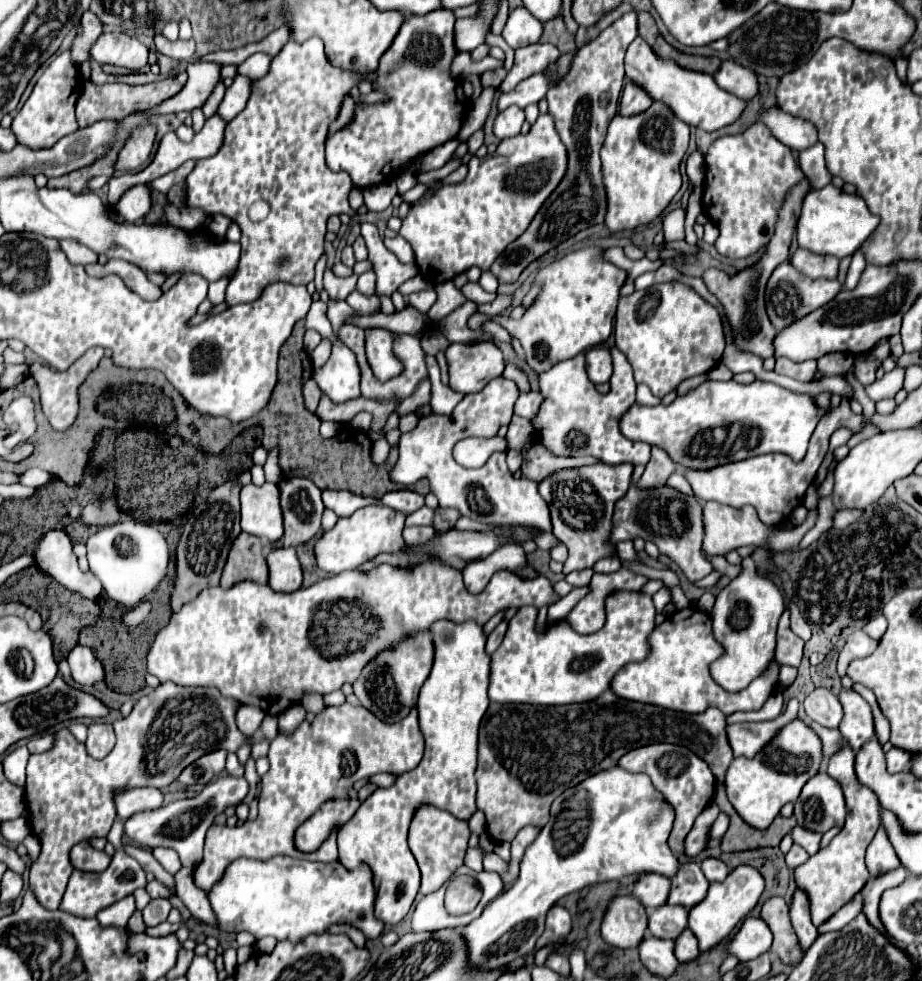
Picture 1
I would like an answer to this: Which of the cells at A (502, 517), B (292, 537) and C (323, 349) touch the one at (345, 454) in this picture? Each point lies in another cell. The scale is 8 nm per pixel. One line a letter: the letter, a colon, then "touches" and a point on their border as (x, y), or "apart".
A: touches (397, 458)
B: touches (305, 478)
C: touches (311, 360)

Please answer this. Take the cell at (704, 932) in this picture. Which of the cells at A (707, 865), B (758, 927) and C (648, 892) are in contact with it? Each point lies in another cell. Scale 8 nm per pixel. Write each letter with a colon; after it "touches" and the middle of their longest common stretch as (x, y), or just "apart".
A: touches (723, 880)
B: touches (736, 929)
C: apart

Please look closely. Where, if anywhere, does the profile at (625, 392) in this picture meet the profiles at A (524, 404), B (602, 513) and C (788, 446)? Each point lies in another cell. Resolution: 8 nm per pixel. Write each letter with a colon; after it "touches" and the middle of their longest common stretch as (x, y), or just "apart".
A: touches (540, 405)
B: touches (617, 463)
C: touches (625, 435)

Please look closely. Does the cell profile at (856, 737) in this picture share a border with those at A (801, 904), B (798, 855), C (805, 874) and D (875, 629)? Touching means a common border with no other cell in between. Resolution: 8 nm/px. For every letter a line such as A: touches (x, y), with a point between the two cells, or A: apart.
A: apart
B: apart
C: touches (850, 745)
D: apart

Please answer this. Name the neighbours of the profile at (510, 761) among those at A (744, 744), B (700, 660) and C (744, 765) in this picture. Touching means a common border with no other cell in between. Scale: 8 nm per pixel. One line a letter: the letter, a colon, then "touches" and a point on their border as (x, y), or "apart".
A: touches (728, 742)
B: touches (666, 707)
C: touches (727, 770)

